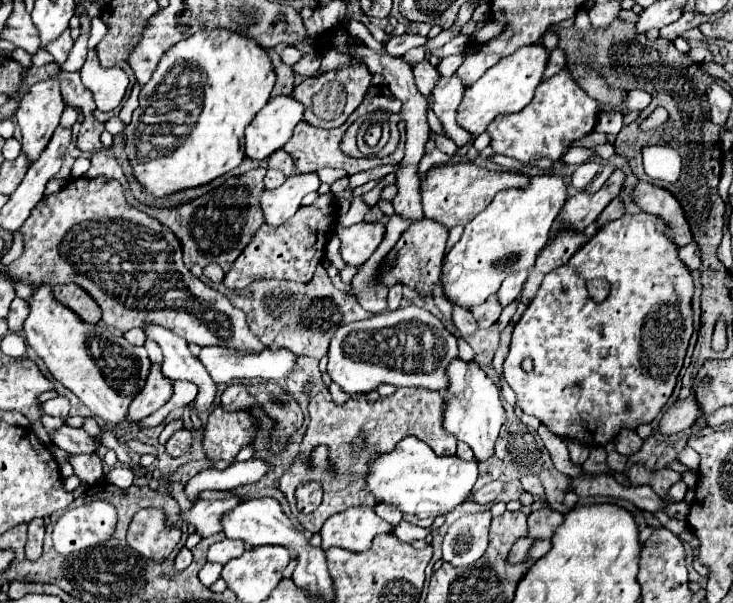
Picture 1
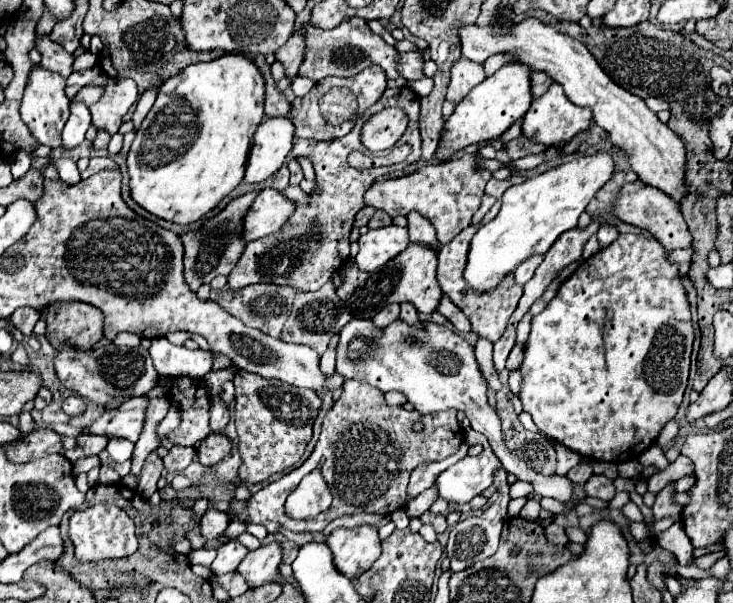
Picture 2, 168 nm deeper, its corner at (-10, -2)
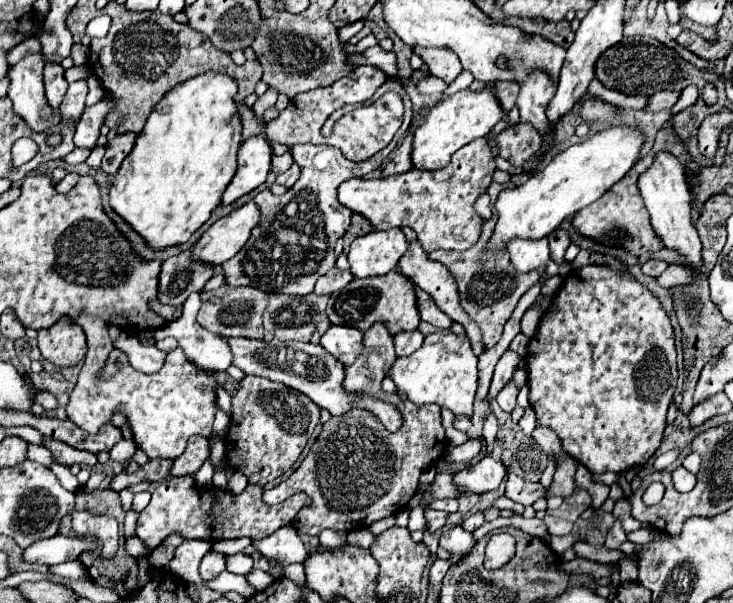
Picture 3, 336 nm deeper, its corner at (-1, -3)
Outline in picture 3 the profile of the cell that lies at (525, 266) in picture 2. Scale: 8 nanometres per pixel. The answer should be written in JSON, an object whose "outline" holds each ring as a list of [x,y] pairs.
{"outline":[[[516,238],[508,244],[508,254],[510,254],[510,262],[516,266],[518,272],[530,272],[538,266],[546,266],[546,279],[559,273],[559,265],[550,258],[546,238],[542,240]]]}

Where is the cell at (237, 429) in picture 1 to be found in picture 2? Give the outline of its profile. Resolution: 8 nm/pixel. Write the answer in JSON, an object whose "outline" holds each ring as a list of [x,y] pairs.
{"outline":[[[211,433],[209,437],[205,437],[199,447],[197,447],[197,457],[199,463],[209,467],[215,465],[217,461],[221,461],[225,455],[229,455],[231,451],[231,441],[223,435],[223,433]]]}

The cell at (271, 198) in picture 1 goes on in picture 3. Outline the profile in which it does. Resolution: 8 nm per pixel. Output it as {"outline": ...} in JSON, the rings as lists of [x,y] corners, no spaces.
{"outline":[[[254,200],[232,210],[228,216],[214,222],[194,246],[194,260],[220,266],[222,262],[234,258],[242,246],[248,242],[254,226],[258,226],[260,210]]]}

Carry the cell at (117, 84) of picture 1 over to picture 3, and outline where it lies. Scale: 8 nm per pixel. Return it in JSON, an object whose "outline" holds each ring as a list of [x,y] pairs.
{"outline":[[[106,94],[106,98],[96,102],[94,106],[88,106],[83,111],[80,122],[76,124],[74,144],[80,148],[94,148],[106,116],[110,112],[114,112],[114,108],[116,108],[116,102],[114,102],[114,98],[110,98],[110,94]]]}

